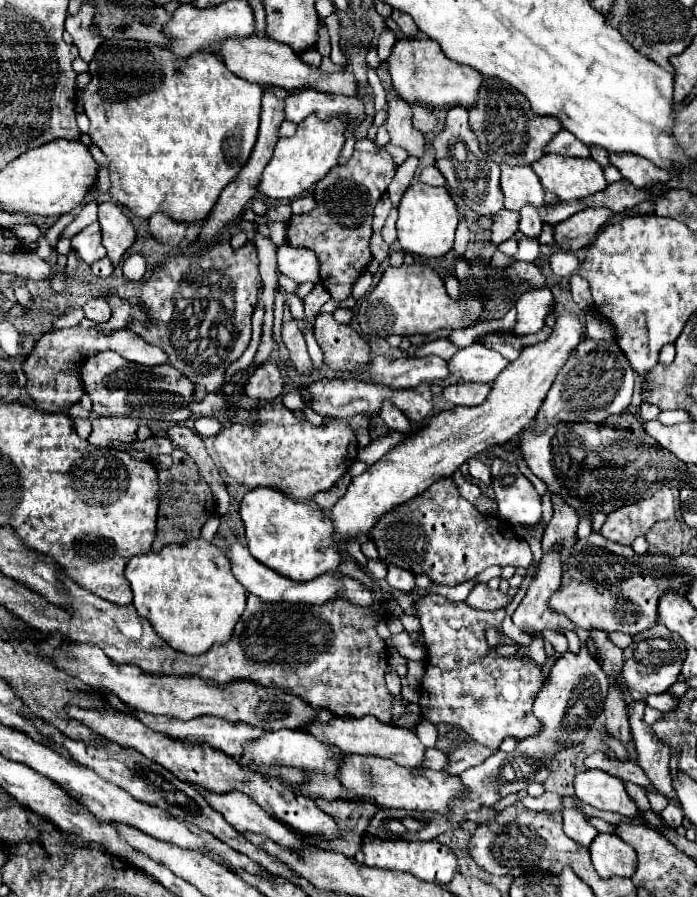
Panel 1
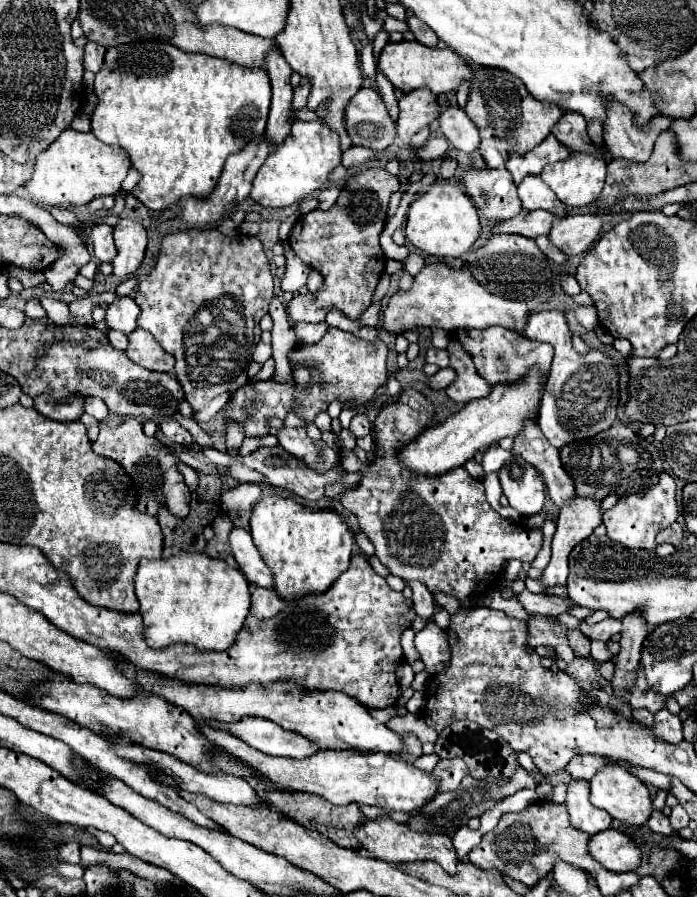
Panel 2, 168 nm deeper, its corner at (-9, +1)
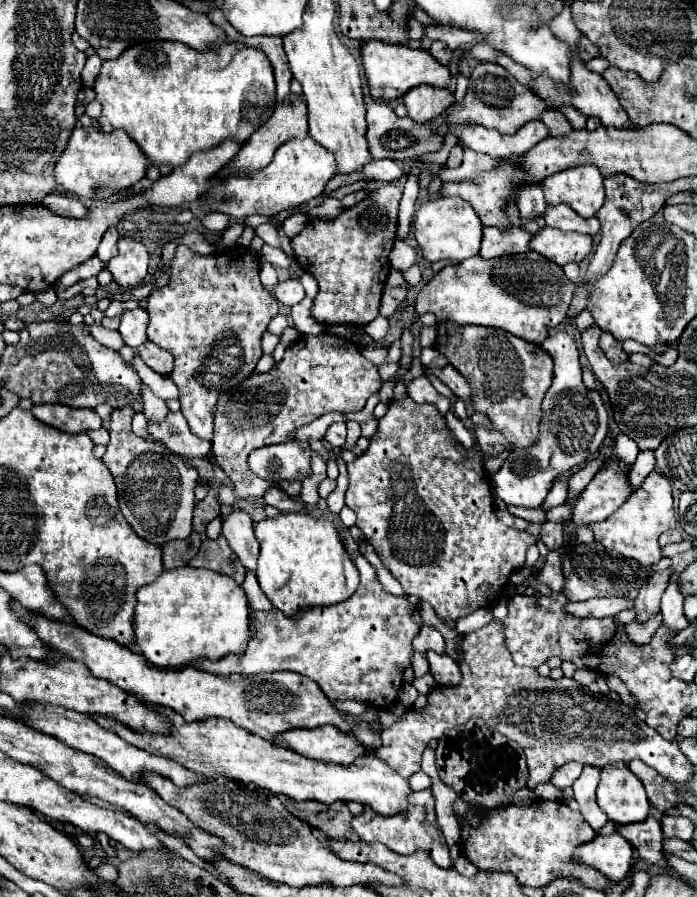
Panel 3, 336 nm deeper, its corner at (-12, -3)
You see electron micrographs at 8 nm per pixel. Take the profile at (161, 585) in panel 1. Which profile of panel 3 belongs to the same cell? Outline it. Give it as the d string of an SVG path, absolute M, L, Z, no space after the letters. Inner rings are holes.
M186 565L172 571L164 571L158 577L158 581L138 589L136 595L138 595L138 605L134 613L136 647L156 667L184 667L196 659L218 661L228 653L240 653L242 649L246 649L246 643L250 639L248 599L244 595L244 589L226 575Z

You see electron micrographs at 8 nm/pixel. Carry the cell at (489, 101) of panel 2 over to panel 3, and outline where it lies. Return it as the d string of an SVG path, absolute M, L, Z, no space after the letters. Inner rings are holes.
M478 63L468 79L468 91L460 103L448 107L448 125L484 125L488 129L498 129L504 135L516 133L530 119L536 121L546 111L544 101L528 91L520 81L516 81L498 63Z

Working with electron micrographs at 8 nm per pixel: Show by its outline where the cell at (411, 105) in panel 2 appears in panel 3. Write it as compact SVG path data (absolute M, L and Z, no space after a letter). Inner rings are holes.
M418 85L410 89L402 99L408 109L410 119L418 123L428 123L452 105L454 93L448 87Z

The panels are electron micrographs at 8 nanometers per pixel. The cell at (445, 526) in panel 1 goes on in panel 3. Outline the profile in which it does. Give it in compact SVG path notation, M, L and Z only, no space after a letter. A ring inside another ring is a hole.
M408 397L402 399L402 401L392 401L386 415L378 421L378 429L376 433L370 437L370 447L352 463L348 463L348 477L350 477L350 485L348 485L348 491L346 491L346 505L350 509L356 511L358 519L356 519L356 525L362 529L366 541L376 549L378 557L382 559L384 567L394 575L394 579L404 587L404 593L406 595L416 595L420 597L420 601L426 601L430 603L438 617L448 621L458 621L460 617L466 617L470 613L474 613L476 609L486 609L486 607L492 607L504 593L504 587L508 583L508 577L520 569L524 563L526 563L526 549L528 545L536 543L536 537L528 535L526 531L518 531L518 529L512 529L512 527L506 527L494 513L494 495L492 495L492 489L490 489L490 483L488 483L488 475L484 471L484 463L482 463L482 453L478 447L474 449L466 449L466 455L460 453L460 449L454 445L454 439L446 427L446 421L444 417L438 413L436 405L418 405L414 401L410 401Z

